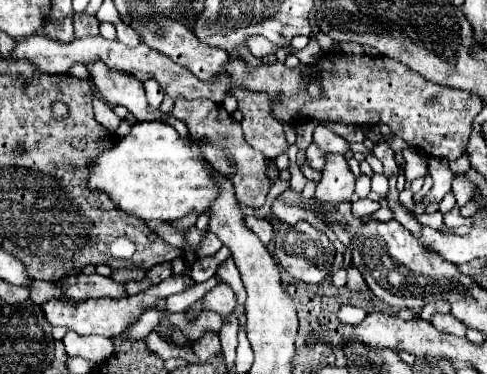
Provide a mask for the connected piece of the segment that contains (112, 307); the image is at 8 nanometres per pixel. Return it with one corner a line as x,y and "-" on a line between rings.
173,275
173,277
161,281
159,285
151,287
149,291
131,295
127,299
89,299
89,301
83,301
83,303
77,303
77,305
51,299
41,307
43,307
43,313
45,313
47,321
53,327
63,325
63,327
69,327
71,331
77,331
79,335
97,333
97,335
105,335
105,337
115,337
115,335
121,335
125,329
129,329
135,323
135,319
139,319
143,315
143,307
155,307
159,299
167,299
173,293
183,293
183,291
191,289
193,285
195,285
195,281
191,277
187,277
187,275
175,277

